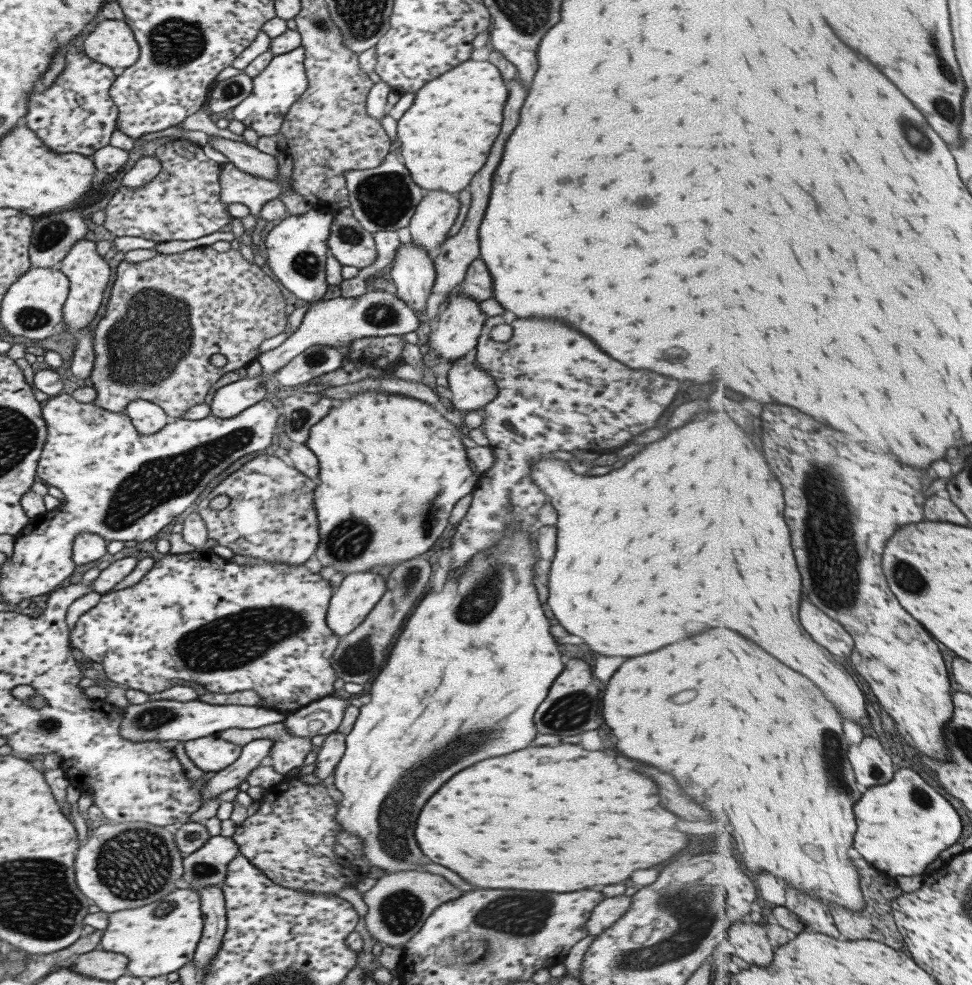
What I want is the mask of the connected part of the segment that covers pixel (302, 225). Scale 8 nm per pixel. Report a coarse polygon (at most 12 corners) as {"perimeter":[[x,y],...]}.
{"perimeter":[[310,209],[274,226],[274,276],[300,300],[326,294],[332,213]]}

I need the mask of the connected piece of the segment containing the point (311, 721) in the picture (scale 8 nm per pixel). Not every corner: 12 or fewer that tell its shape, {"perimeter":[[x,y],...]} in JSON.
{"perimeter":[[334,694],[287,714],[298,737],[329,735],[342,722],[348,699]]}

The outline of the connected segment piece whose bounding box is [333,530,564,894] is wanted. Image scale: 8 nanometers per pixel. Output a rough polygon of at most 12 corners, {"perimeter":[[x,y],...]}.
{"perimeter":[[514,532],[426,594],[334,769],[372,873],[562,673]]}

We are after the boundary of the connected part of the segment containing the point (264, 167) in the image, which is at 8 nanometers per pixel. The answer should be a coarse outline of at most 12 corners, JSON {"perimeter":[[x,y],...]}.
{"perimeter":[[209,137],[238,169],[278,182],[278,162],[248,143]]}

